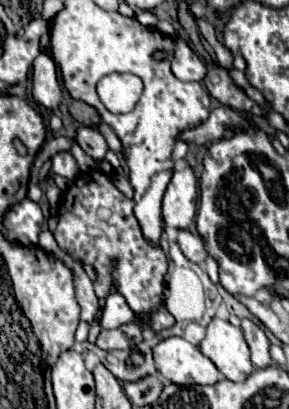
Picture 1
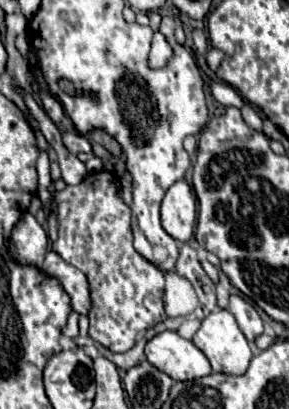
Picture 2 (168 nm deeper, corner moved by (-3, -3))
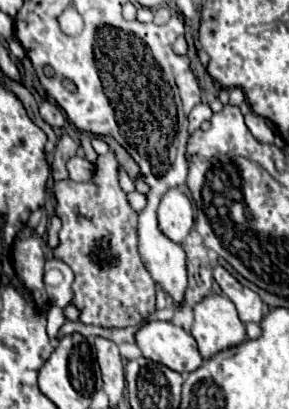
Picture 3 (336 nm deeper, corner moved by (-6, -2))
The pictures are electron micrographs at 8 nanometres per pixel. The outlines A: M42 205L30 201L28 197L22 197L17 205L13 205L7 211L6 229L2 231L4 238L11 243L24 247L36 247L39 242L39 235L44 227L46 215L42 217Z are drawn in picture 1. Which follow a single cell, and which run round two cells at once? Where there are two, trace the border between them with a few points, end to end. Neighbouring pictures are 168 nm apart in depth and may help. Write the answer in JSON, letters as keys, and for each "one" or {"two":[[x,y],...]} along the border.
{"A":"one"}

